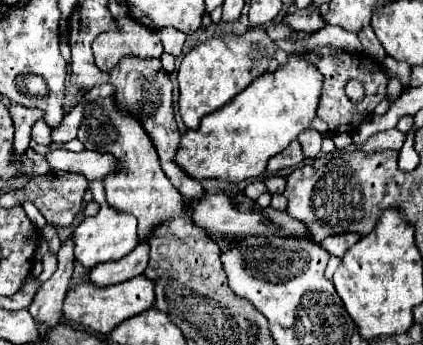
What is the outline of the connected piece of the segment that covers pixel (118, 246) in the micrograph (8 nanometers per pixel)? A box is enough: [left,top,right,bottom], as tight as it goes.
[74,181,138,267]

